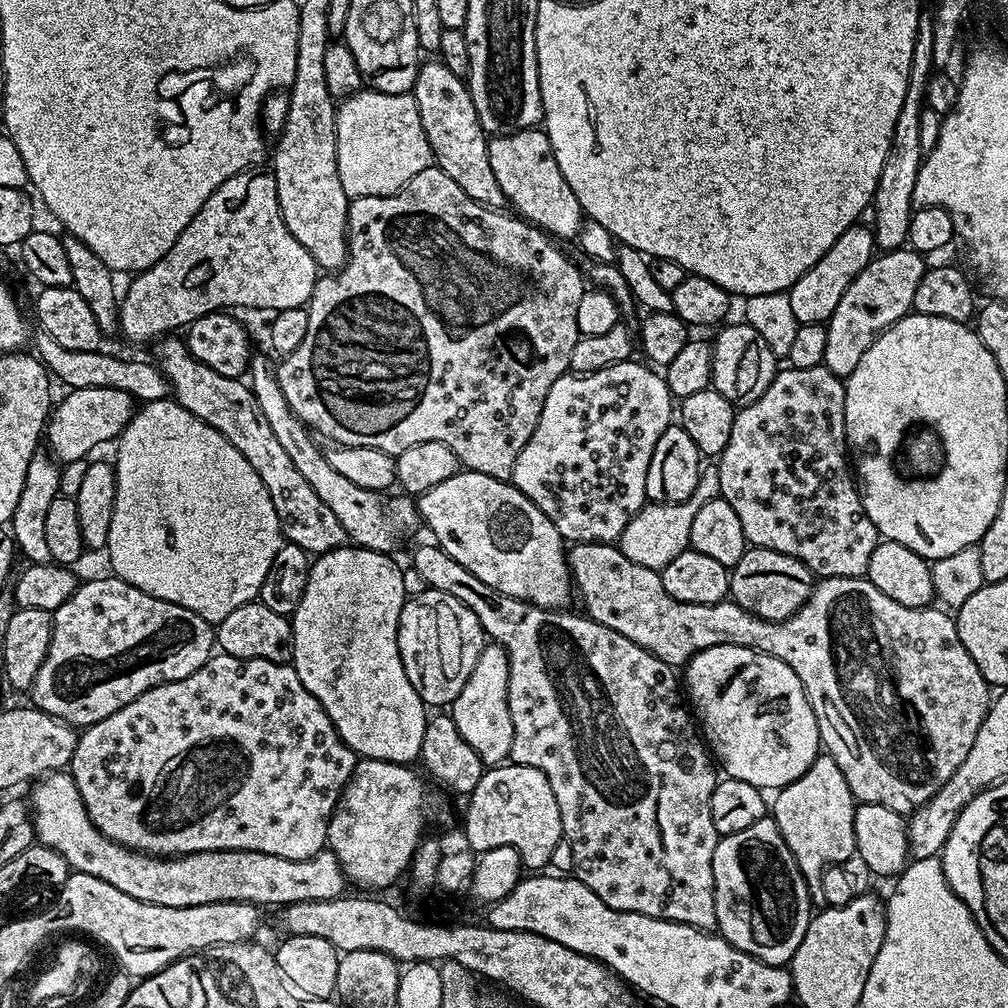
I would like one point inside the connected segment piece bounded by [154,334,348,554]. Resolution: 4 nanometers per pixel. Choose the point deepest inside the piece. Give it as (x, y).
(229, 405)

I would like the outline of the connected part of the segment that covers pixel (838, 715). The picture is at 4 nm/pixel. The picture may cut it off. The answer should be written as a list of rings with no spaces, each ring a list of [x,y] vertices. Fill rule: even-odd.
[[[576,542],[567,549],[567,554],[568,570],[572,573],[575,595],[584,603],[583,611],[589,618],[602,626],[610,626],[610,630],[618,630],[618,634],[622,634],[622,638],[630,638],[630,642],[638,642],[638,646],[650,650],[650,654],[654,654],[662,662],[673,666],[684,666],[694,654],[698,654],[710,646],[722,646],[723,644],[746,646],[753,648],[756,652],[765,652],[786,662],[786,666],[790,666],[790,670],[794,670],[794,674],[798,674],[798,678],[806,690],[806,698],[810,702],[818,722],[823,751],[832,756],[834,762],[838,762],[838,770],[842,770],[842,778],[846,778],[846,786],[850,786],[853,798],[859,803],[886,806],[901,814],[915,812],[927,800],[934,798],[934,794],[938,794],[938,790],[942,790],[942,786],[946,786],[946,782],[950,782],[950,774],[954,774],[954,770],[958,770],[958,766],[962,766],[962,762],[966,762],[966,754],[970,754],[970,746],[974,746],[974,738],[978,738],[978,726],[982,726],[988,713],[990,686],[982,678],[982,670],[978,670],[978,666],[974,662],[974,658],[970,658],[966,646],[962,646],[962,638],[958,638],[955,619],[949,613],[947,616],[944,613],[947,611],[943,607],[902,606],[902,602],[894,602],[894,598],[882,594],[882,590],[878,590],[878,586],[874,586],[866,578],[825,576],[813,587],[812,593],[806,598],[804,605],[792,616],[780,621],[764,620],[762,617],[747,612],[742,606],[733,603],[728,598],[719,600],[716,604],[678,602],[678,598],[670,598],[670,594],[666,594],[666,586],[662,586],[659,571],[655,568],[638,566],[638,562],[630,562],[630,558],[626,558],[626,554],[622,554],[615,543],[581,544]]]

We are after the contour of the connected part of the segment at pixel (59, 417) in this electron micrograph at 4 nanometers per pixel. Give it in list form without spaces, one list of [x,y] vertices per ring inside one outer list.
[[[74,388],[63,393],[58,403],[53,407],[46,425],[46,448],[53,460],[61,465],[69,464],[75,460],[84,460],[91,457],[99,444],[115,441],[126,430],[126,426],[134,415],[134,401],[129,392],[117,388]]]

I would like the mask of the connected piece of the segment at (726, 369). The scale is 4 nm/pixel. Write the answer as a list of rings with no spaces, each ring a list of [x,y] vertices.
[[[728,322],[719,329],[712,346],[712,383],[718,394],[722,394],[734,406],[743,406],[762,398],[766,386],[776,377],[778,371],[778,357],[766,346],[762,334],[754,330],[749,324]]]

